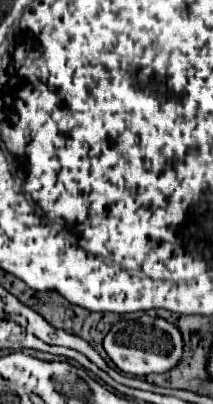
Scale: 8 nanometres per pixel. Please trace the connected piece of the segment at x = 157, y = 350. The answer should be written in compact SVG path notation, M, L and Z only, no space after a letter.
M143 315L139 321L119 321L111 327L111 331L103 339L105 353L109 359L129 375L145 375L145 373L165 373L173 369L183 355L183 339L175 325L165 319L153 319Z

